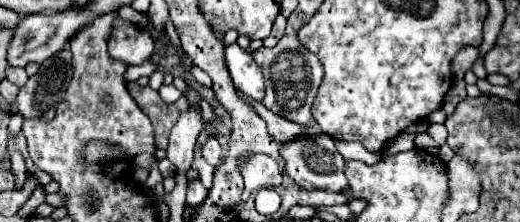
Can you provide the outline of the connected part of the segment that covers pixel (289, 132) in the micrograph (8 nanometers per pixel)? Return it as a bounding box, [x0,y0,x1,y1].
[252,102,318,144]

